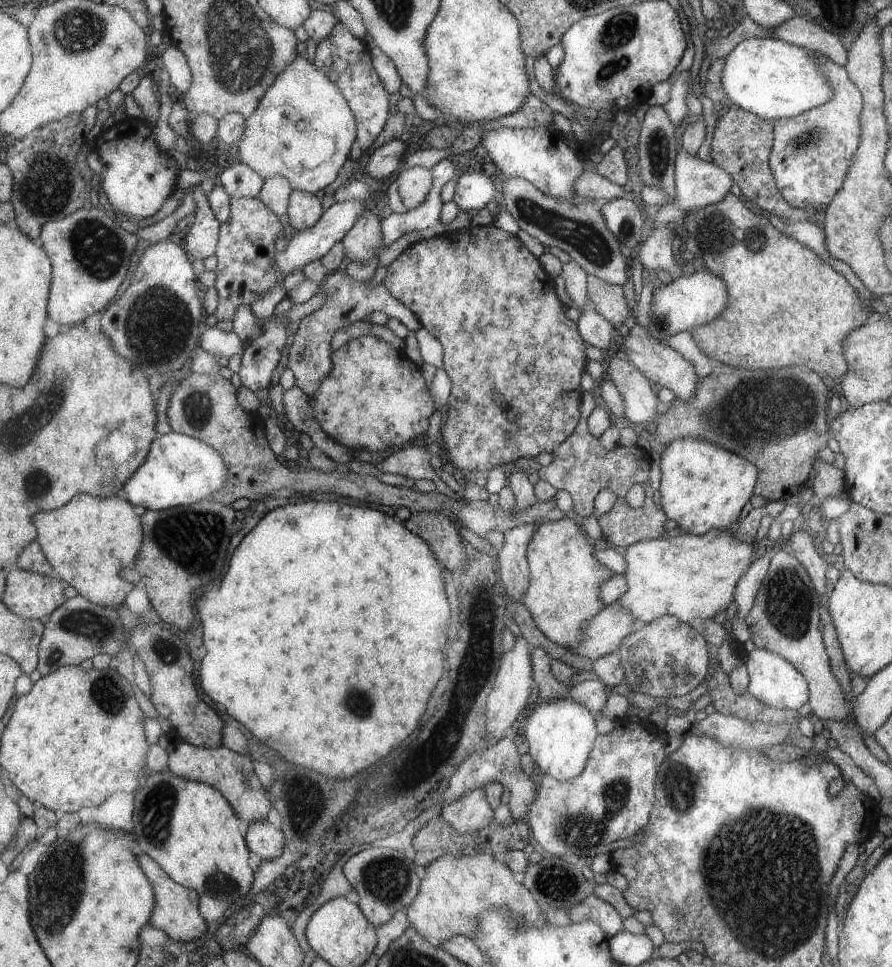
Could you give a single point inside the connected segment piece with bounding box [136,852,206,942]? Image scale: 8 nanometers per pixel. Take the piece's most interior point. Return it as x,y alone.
176,912

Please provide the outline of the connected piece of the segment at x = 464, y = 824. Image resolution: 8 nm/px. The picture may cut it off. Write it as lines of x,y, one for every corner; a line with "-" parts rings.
475,788
453,802
443,805
441,817
459,834
475,834
493,821
493,811
483,788

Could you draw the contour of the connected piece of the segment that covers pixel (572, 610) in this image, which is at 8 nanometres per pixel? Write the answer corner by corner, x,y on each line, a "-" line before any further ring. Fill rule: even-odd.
566,513
557,521
549,521
537,527
526,546
530,575
528,586
522,596
522,603
527,607
541,634
556,645
567,649
578,644
581,640
582,628
604,607
599,598
599,587
614,575
607,566
595,560
594,550
591,550
585,535
581,532
581,528
573,522
573,518
569,518
569,514

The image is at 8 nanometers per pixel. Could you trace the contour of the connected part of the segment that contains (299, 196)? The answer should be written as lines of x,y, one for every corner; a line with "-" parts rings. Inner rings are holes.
292,189
288,196
285,216
291,232
301,232
311,228
323,214
320,199
313,193

